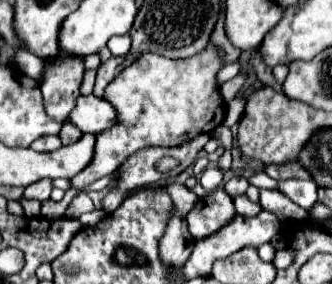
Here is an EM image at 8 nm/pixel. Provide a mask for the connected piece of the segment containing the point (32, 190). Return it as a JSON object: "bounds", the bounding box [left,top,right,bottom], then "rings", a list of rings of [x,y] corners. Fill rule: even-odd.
{"bounds":[23,180,53,202],"rings":[[[39,180],[39,182],[31,184],[31,186],[27,186],[23,196],[25,196],[25,198],[35,198],[35,200],[41,200],[41,202],[43,202],[43,200],[49,198],[51,190],[53,190],[51,180]]]}

